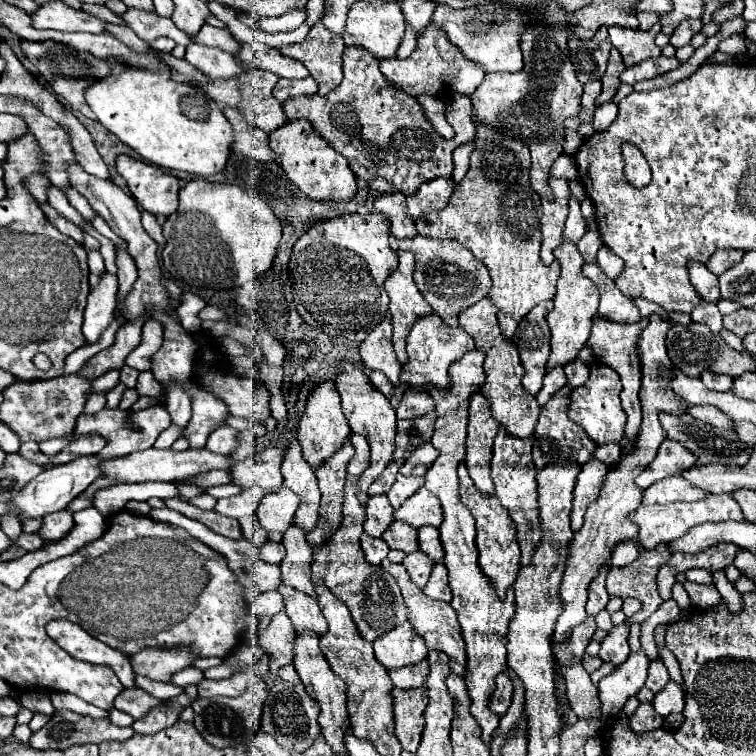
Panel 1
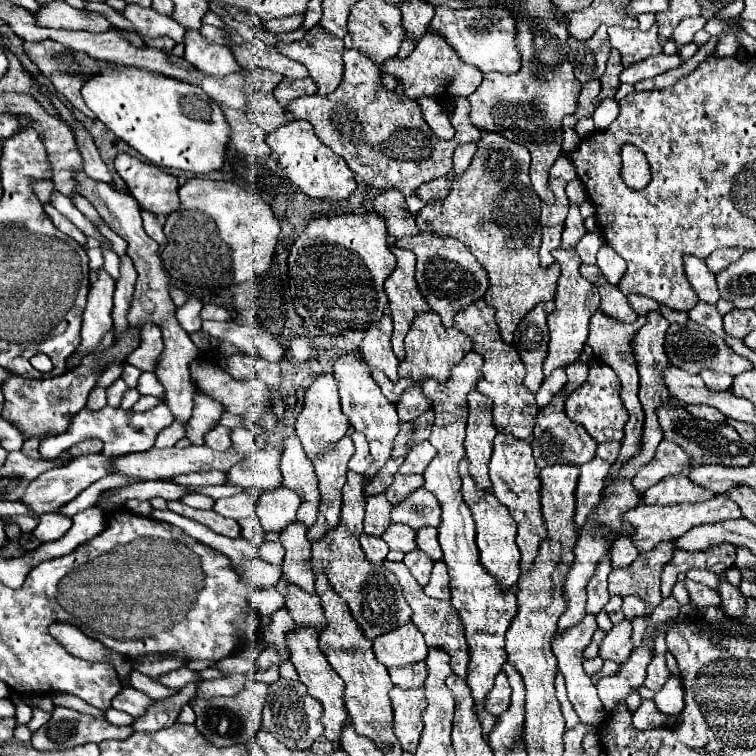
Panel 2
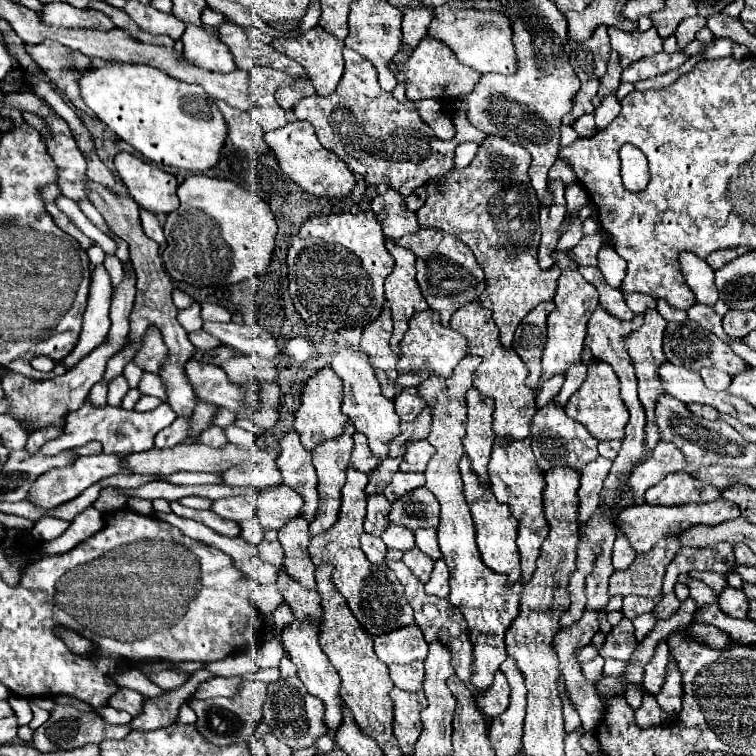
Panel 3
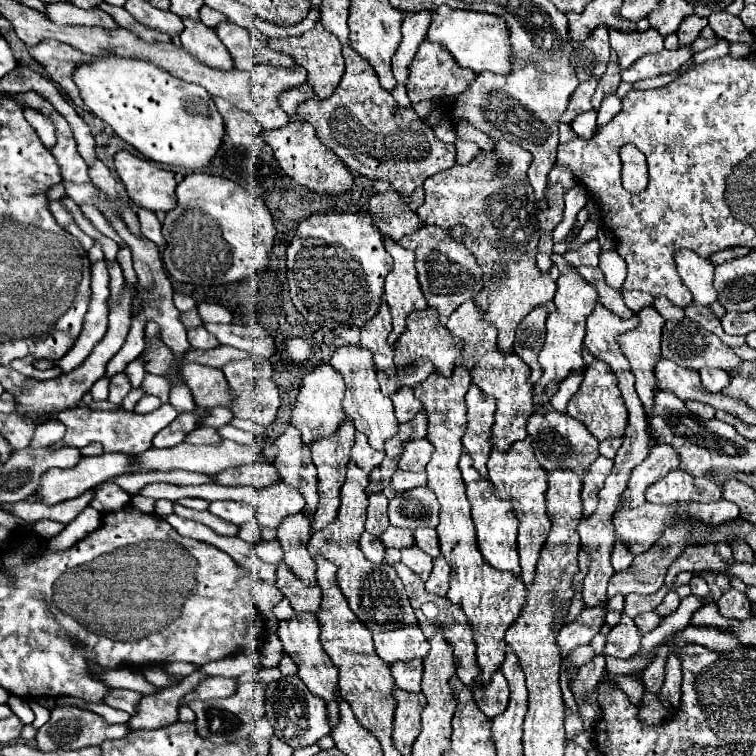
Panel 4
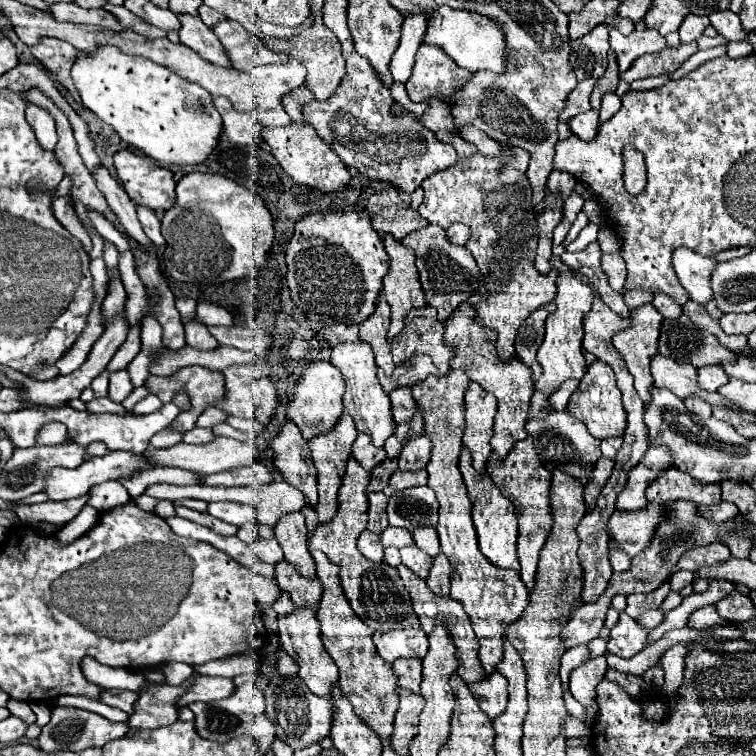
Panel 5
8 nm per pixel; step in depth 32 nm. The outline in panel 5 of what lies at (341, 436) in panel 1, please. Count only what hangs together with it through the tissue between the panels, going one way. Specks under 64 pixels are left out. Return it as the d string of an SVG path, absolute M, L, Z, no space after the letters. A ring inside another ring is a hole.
M316 360L304 370L304 376L296 384L294 398L288 404L288 416L300 428L304 440L328 434L336 426L336 422L342 416L342 396L344 396L342 374L330 362Z

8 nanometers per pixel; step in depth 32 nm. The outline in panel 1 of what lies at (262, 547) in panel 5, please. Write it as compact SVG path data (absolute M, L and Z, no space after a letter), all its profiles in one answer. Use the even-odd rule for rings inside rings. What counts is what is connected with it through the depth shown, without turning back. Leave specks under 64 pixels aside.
M266 542L266 544L260 548L262 560L266 560L266 562L270 562L270 564L280 564L284 552L286 552L284 546L282 546L282 544L276 544L276 542Z

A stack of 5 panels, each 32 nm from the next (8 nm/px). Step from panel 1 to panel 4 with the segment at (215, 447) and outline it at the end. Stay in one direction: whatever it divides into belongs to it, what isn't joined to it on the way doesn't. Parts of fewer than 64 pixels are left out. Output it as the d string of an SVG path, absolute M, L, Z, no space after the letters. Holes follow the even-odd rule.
M198 428L198 430L192 430L186 436L186 442L192 442L192 444L220 444L222 436L218 434L216 428Z

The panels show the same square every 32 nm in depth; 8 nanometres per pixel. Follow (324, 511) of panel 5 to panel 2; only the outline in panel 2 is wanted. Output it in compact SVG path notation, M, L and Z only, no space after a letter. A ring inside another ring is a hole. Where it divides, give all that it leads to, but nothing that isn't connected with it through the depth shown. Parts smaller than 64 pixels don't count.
M350 432L348 436L344 436L338 444L332 446L332 450L326 454L326 456L320 456L316 462L314 462L314 468L316 468L316 476L318 476L318 490L320 490L320 510L318 510L318 520L316 524L308 530L308 540L314 542L314 540L320 540L322 536L326 536L330 530L334 530L338 526L338 520L340 520L340 508L342 508L342 488L346 484L346 472L348 472L348 460L352 458L354 454L354 444L352 444L352 438L350 438Z

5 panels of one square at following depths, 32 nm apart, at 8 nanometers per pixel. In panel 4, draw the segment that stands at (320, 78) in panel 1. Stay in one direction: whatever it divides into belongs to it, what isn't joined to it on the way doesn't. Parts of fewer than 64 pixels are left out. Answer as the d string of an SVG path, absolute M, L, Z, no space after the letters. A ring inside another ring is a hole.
M318 22L312 30L304 32L302 36L296 36L296 38L280 38L280 40L270 40L270 48L272 50L280 50L288 56L292 56L298 64L302 64L308 72L308 84L314 88L316 96L318 98L328 98L342 74L344 74L344 58L342 58L342 44L338 42L338 38L332 34L332 32L326 32L324 26Z

